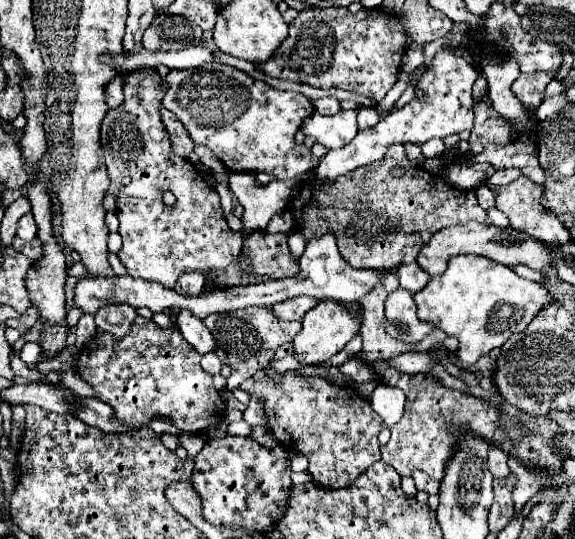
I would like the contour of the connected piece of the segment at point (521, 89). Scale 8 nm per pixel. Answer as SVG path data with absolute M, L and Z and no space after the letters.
M533 72L533 74L521 74L515 82L513 82L513 94L519 98L519 102L523 104L525 110L535 112L543 100L543 92L545 86L555 78L555 72Z

